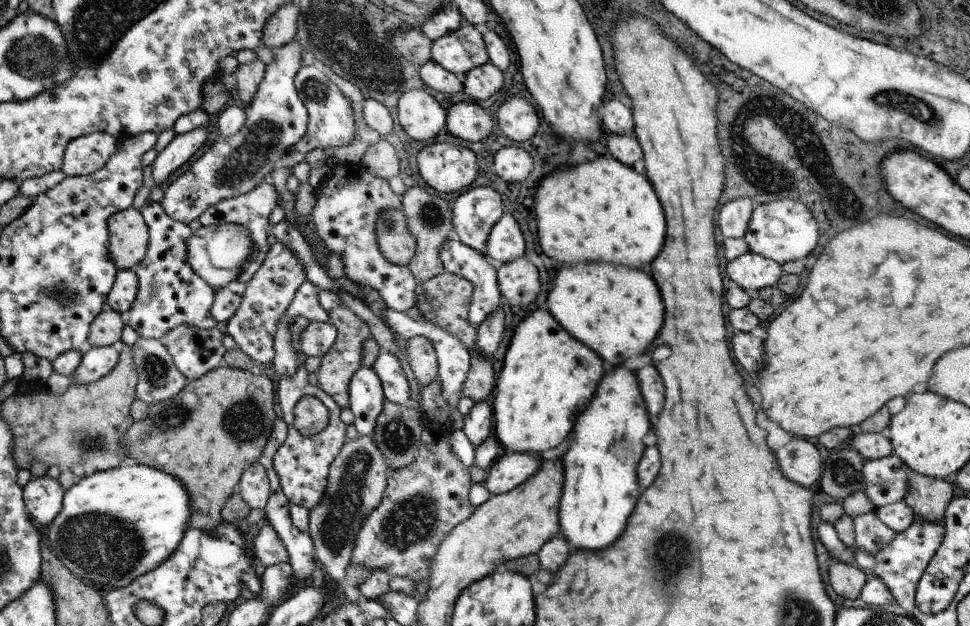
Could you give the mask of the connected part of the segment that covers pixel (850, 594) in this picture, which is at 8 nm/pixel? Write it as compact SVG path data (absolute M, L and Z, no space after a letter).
M843 561L833 562L828 574L834 592L852 601L861 596L868 576L868 573L862 571L854 562L844 564Z

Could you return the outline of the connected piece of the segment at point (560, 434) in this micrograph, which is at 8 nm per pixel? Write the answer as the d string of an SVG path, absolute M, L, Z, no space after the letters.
M546 310L528 314L518 324L495 380L493 433L502 453L539 456L556 448L574 428L574 418L592 400L604 370L602 360L574 340Z

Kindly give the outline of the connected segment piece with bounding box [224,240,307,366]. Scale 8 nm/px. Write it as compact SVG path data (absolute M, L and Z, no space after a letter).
M278 240L270 246L261 268L246 284L239 308L224 327L238 348L258 366L273 362L273 338L278 320L284 315L286 308L295 298L295 292L305 281L305 265L293 253L288 242Z

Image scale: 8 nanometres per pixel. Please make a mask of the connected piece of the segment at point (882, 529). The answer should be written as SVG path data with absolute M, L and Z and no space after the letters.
M876 512L850 518L855 531L856 545L870 555L878 553L896 536L896 533L878 519Z

